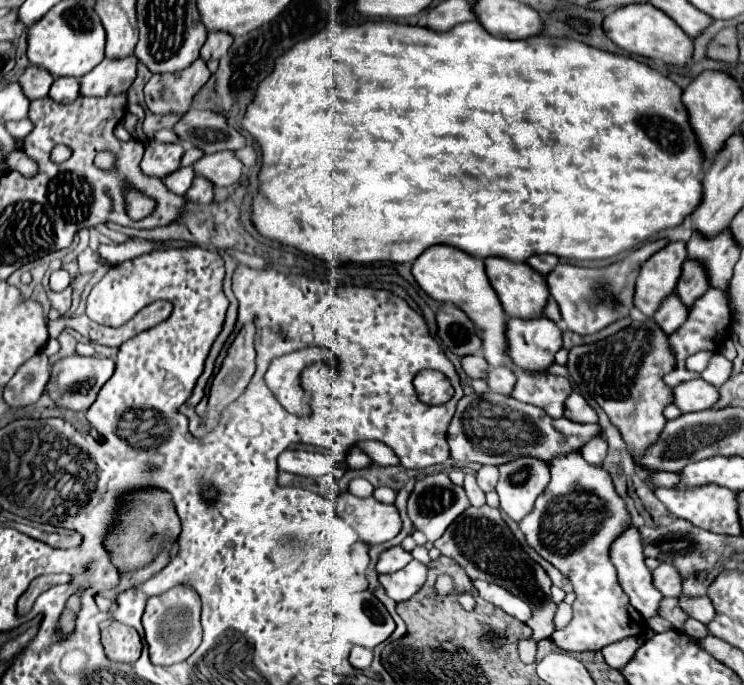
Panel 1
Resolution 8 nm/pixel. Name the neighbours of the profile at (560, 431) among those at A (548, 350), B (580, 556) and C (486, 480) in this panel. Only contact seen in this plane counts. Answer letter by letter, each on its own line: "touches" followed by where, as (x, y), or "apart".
A: apart
B: touches (564, 454)
C: touches (490, 464)

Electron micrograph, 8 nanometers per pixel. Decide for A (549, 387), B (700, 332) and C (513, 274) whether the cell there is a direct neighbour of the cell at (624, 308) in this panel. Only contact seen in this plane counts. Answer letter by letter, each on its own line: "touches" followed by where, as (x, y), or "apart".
A: apart
B: apart
C: touches (547, 286)

